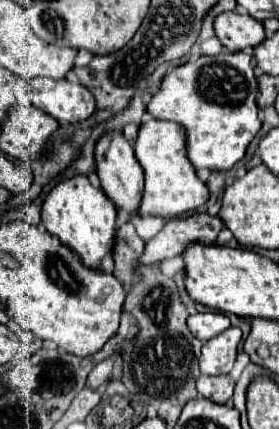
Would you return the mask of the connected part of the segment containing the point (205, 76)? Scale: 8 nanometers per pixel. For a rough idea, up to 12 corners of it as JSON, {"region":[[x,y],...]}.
{"region":[[248,51],[170,69],[146,113],[226,171],[260,129]]}

